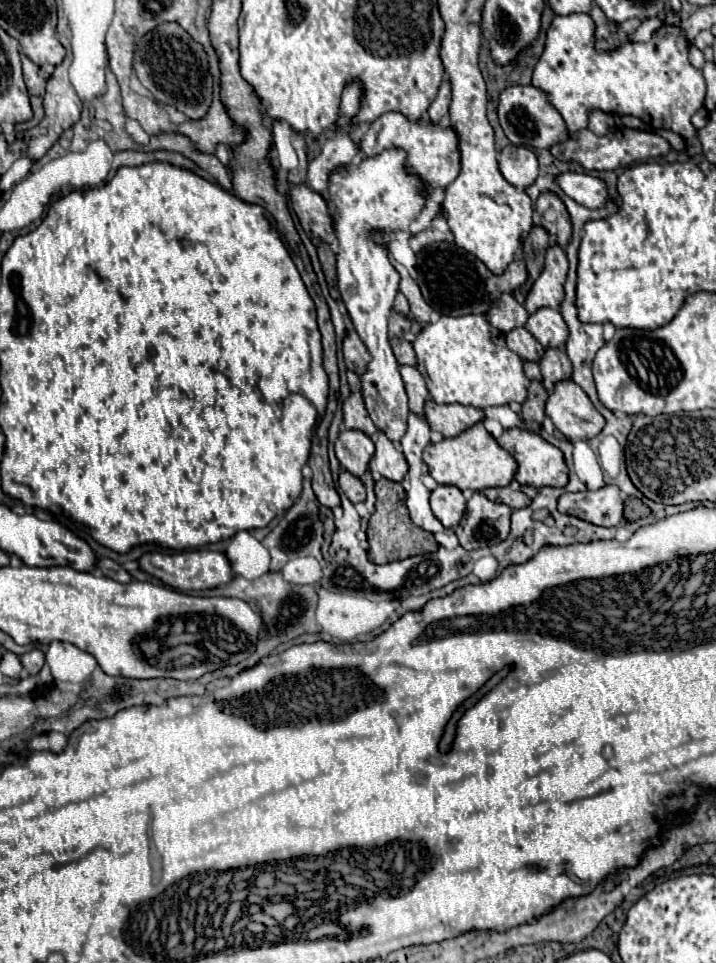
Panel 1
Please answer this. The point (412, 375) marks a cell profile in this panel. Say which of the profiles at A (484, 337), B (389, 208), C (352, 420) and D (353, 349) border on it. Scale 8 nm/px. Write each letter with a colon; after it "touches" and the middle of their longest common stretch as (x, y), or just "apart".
A: touches (424, 380)
B: touches (405, 388)
C: apart
D: apart

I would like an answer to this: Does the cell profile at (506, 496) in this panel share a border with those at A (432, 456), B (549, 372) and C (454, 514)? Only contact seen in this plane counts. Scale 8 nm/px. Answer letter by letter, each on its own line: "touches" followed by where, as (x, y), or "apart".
A: touches (494, 486)
B: apart
C: apart

